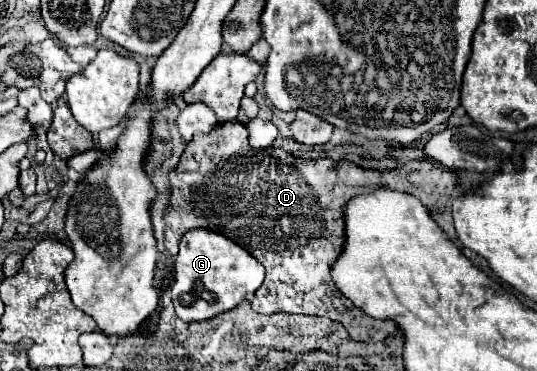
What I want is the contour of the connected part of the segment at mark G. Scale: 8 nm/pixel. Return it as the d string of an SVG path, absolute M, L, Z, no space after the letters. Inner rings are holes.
M210 229L188 231L180 241L174 265L176 275L172 285L172 303L182 321L204 321L234 309L264 281L264 267L244 247Z

